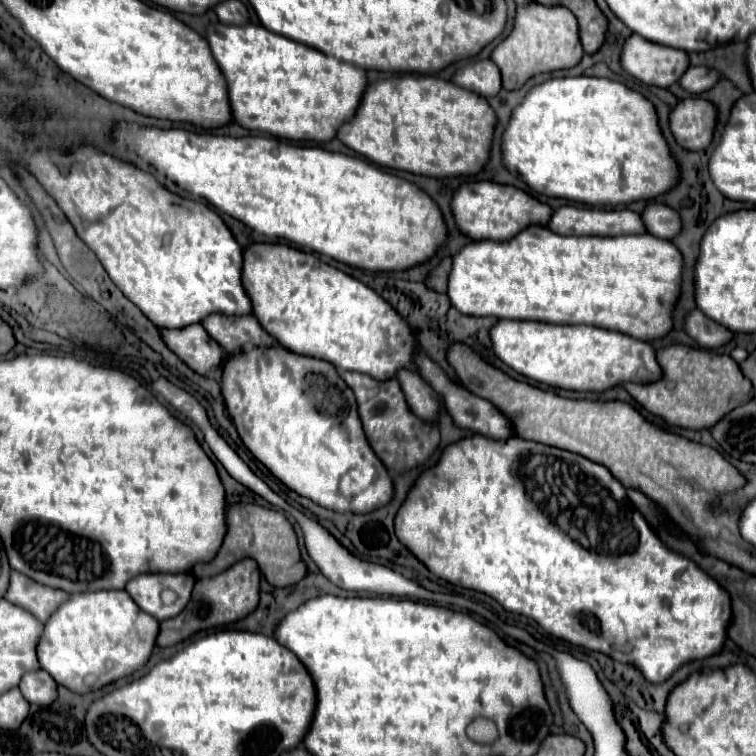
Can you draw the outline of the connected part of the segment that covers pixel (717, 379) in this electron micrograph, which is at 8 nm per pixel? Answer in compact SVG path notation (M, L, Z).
M667 346L657 350L657 360L663 368L663 378L655 384L625 384L625 390L641 402L641 406L663 418L669 426L689 428L689 430L709 430L725 412L747 404L753 398L753 386L749 378L743 376L739 364L727 354L715 354L711 350L687 348L687 346Z

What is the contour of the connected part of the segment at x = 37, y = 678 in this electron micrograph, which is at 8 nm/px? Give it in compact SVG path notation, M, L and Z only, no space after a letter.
M45 670L25 674L19 690L23 692L25 700L37 706L49 706L57 700L57 682Z

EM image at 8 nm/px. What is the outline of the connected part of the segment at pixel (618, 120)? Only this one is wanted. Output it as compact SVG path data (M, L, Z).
M589 76L551 78L545 84L535 86L527 94L523 104L515 108L515 112L511 116L511 122L509 122L509 126L503 134L503 162L517 178L521 178L525 184L529 184L535 192L539 192L543 196L551 196L551 198L567 198L567 200L589 204L589 206L617 206L617 204L629 204L629 202L637 202L637 200L653 200L653 198L673 190L677 186L677 180L681 180L679 162L673 156L665 136L661 134L655 106L645 96L627 88L621 82L613 82L613 80L607 80L607 78L589 78Z

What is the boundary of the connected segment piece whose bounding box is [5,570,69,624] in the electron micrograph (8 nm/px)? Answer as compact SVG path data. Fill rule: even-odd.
M13 570L5 600L29 610L37 620L45 624L45 620L61 606L61 602L69 600L69 594L63 590L37 584L29 576Z

